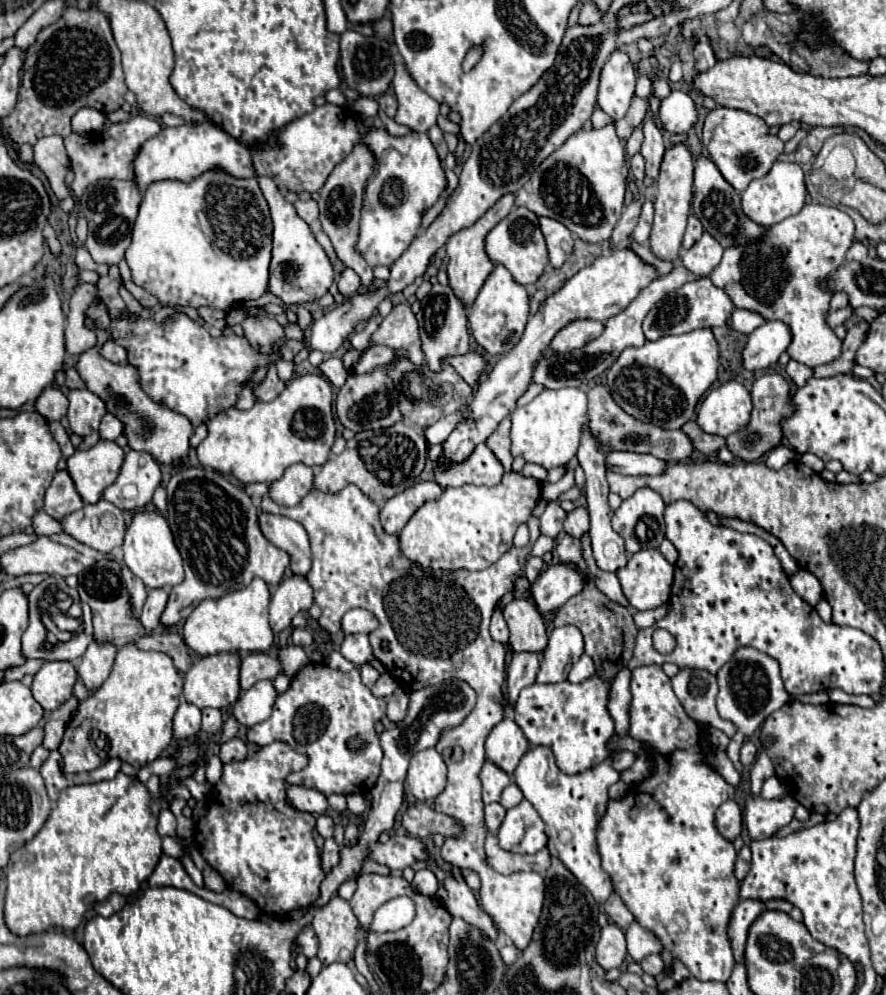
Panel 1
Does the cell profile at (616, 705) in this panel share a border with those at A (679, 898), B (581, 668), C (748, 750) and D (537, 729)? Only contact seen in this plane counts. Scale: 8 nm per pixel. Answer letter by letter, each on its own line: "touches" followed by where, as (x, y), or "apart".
A: touches (630, 703)
B: apart
C: apart
D: touches (608, 708)

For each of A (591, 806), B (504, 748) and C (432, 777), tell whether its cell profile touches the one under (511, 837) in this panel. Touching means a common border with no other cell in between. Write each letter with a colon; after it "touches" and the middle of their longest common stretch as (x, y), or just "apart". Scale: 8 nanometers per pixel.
A: touches (535, 810)
B: apart
C: apart

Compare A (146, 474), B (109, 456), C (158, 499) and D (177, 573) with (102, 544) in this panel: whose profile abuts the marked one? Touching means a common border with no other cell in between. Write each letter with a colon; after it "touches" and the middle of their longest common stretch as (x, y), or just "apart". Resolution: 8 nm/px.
A: touches (114, 504)
B: touches (94, 502)
C: apart
D: touches (124, 535)

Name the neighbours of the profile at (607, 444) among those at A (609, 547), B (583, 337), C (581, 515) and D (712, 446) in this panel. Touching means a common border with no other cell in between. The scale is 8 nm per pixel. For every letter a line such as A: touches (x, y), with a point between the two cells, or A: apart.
A: touches (597, 441)
B: apart
C: apart
D: touches (688, 438)

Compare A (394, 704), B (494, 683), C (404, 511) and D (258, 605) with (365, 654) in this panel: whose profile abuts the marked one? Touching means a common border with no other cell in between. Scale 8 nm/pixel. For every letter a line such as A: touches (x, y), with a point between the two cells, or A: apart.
A: apart
B: touches (371, 646)
C: apart
D: apart

